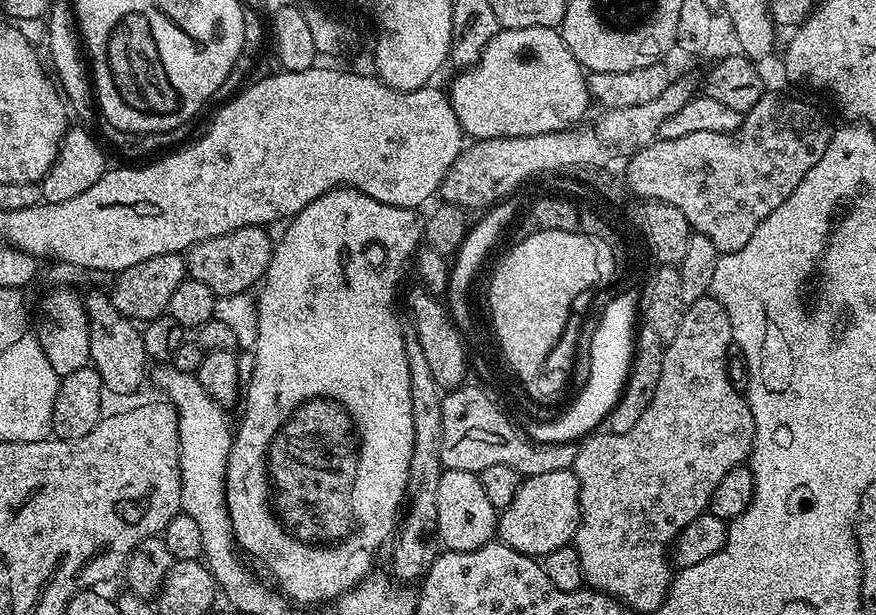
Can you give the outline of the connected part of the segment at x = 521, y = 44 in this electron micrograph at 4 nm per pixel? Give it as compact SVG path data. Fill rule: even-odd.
M542 26L505 28L482 50L478 62L455 73L450 87L454 114L465 137L473 141L507 136L541 136L543 132L563 132L571 129L584 116L590 105L588 77L585 69L570 54L559 31Z

